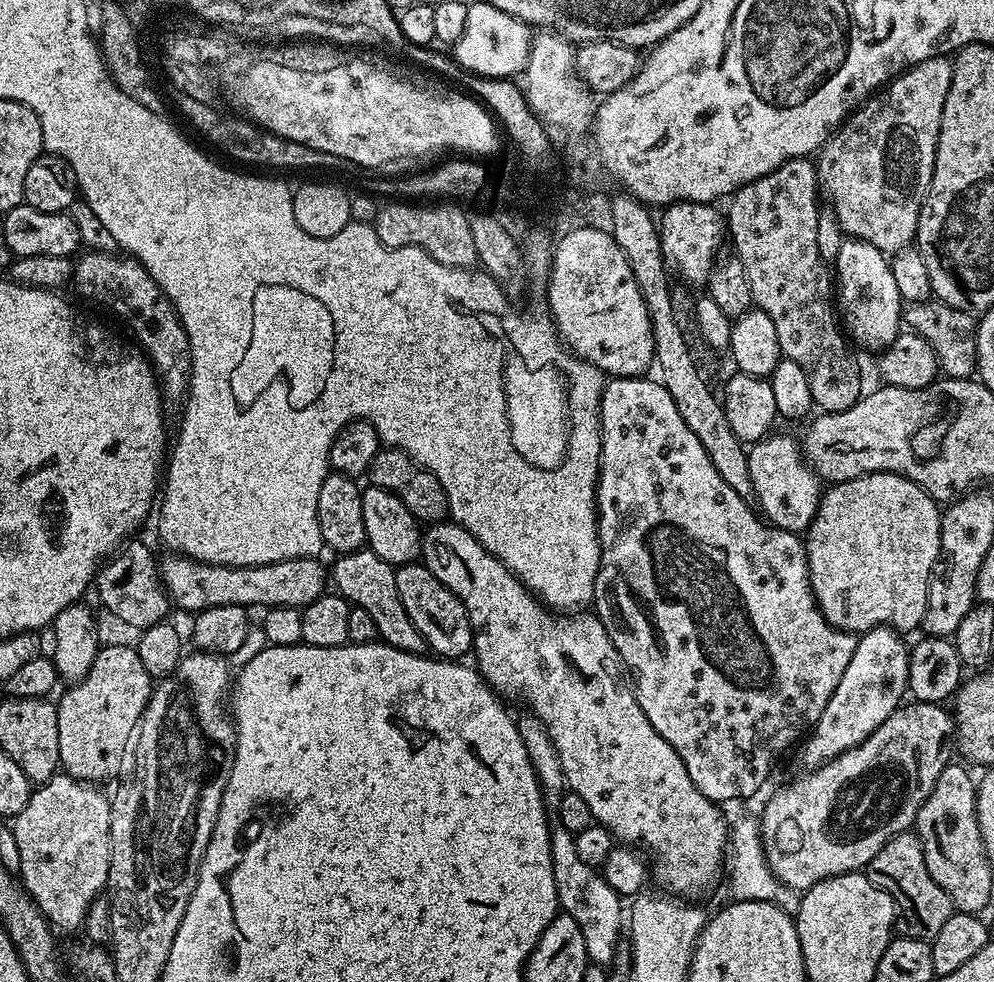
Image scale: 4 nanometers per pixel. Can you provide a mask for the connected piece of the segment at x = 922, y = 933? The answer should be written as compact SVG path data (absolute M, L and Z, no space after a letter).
M915 831L899 832L894 838L890 838L874 854L874 858L868 863L866 875L874 886L886 890L890 898L896 904L895 931L901 936L909 936L915 940L931 941L942 930L942 925L946 923L946 918L950 918L954 911L952 900L930 878L930 870L926 870L926 858L922 850L922 842Z

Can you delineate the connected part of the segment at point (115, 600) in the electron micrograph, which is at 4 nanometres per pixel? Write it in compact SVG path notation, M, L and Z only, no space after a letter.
M132 538L127 541L126 546L121 547L99 569L98 575L94 580L94 592L100 595L100 600L121 620L124 624L129 624L135 630L143 630L150 627L152 624L159 624L165 619L164 616L170 609L170 601L168 594L164 590L164 581L160 579L160 565L158 563L158 556L155 556L142 541Z

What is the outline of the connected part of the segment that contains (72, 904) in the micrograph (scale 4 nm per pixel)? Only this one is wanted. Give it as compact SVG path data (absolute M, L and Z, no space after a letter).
M55 774L33 791L26 806L11 821L14 839L18 842L21 859L20 882L40 907L40 913L61 933L77 932L84 927L84 919L94 898L105 891L110 874L112 853L112 805L107 795L99 792L92 782L76 780L67 774Z

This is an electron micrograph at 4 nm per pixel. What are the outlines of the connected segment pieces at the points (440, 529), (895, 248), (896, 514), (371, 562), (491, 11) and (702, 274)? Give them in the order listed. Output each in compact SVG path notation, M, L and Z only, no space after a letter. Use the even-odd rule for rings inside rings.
M432 522L423 529L422 563L430 570L430 574L434 574L434 578L438 578L438 582L445 584L466 606L474 633L474 657L476 656L474 664L480 675L501 697L521 696L528 703L527 711L544 723L554 742L554 750L558 750L558 758L562 758L562 770L567 787L590 806L593 821L603 826L621 845L641 844L645 848L643 851L650 857L651 879L656 879L664 887L661 889L667 890L677 898L696 898L692 896L700 896L703 892L710 891L719 880L721 883L726 872L726 857L730 852L730 824L729 821L724 821L724 812L720 809L723 807L717 801L706 798L706 794L702 794L702 790L698 790L698 786L690 782L690 774L686 774L686 766L682 758L678 758L674 746L670 746L670 742L666 742L666 738L662 738L658 730L650 726L642 706L636 700L633 685L626 675L624 661L621 660L614 642L610 642L610 634L606 634L606 626L602 626L600 617L588 610L561 614L549 608L547 604L533 596L520 578L515 576L498 557L490 555L461 524L455 522Z
M932 56L929 60L911 65L865 100L820 149L818 184L823 195L825 192L832 199L830 207L845 237L870 242L885 254L903 252L915 241L922 202L932 181L942 106L946 106L951 81L952 60L948 56Z
M871 472L853 480L844 480L841 484L831 485L820 497L816 516L812 520L812 525L806 530L806 539L804 540L804 549L808 555L808 577L812 583L812 593L816 595L816 605L822 610L826 622L833 624L835 628L841 628L843 632L853 634L863 634L869 632L871 628L885 626L901 634L908 634L911 628L919 629L927 610L927 594L930 590L932 573L935 570L936 561L940 557L941 513L941 505L926 495L913 480L908 480L893 472Z
M371 550L346 552L335 557L336 565L331 565L330 576L336 580L335 591L351 602L355 607L366 610L374 618L374 626L378 626L378 637L383 643L407 652L425 651L424 639L420 631L410 622L410 614L402 606L402 598L398 594L396 568L388 564Z
M472 2L468 4L466 30L462 30L462 38L454 45L454 59L465 73L474 76L516 78L528 67L533 39L533 29L523 20L498 10L498 6Z
M680 200L677 204L669 204L663 209L664 217L659 217L660 241L665 261L673 269L680 271L684 280L692 284L703 285L712 266L721 255L720 247L726 244L726 220L715 203L703 204ZM673 264L673 265L672 265Z

